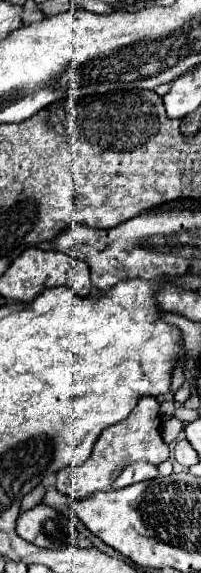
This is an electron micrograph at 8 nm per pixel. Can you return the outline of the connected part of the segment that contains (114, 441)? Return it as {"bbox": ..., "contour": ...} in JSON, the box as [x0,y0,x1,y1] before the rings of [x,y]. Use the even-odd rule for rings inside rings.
{"bbox":[57,397,169,501],"contour":[[[141,397],[137,403],[137,409],[129,413],[125,421],[119,421],[107,429],[103,429],[101,437],[95,443],[95,449],[91,457],[79,465],[79,467],[65,467],[57,473],[57,489],[65,495],[69,495],[73,501],[85,499],[97,491],[111,489],[113,481],[119,477],[119,473],[135,463],[135,461],[147,461],[151,465],[159,465],[169,459],[169,445],[163,441],[159,433],[161,425],[161,413],[155,397]]]}

